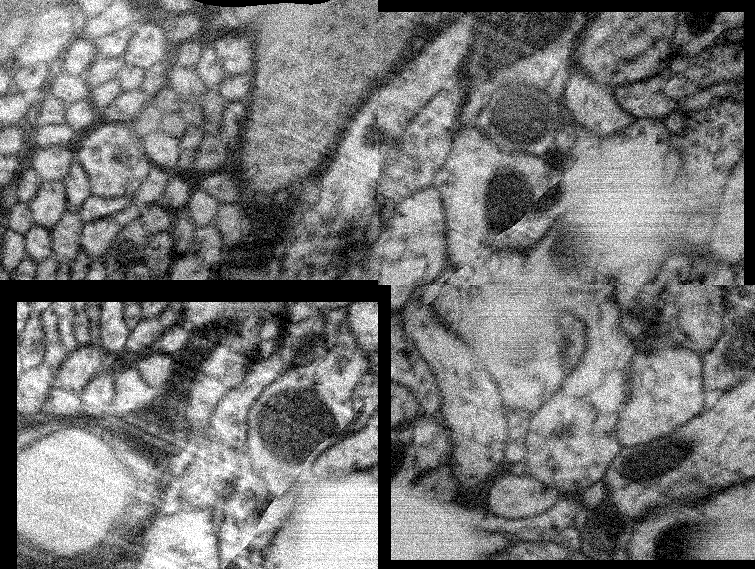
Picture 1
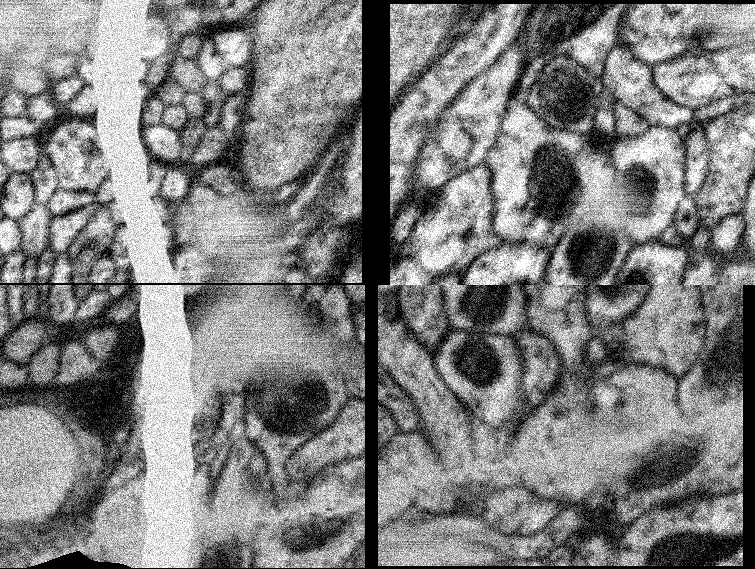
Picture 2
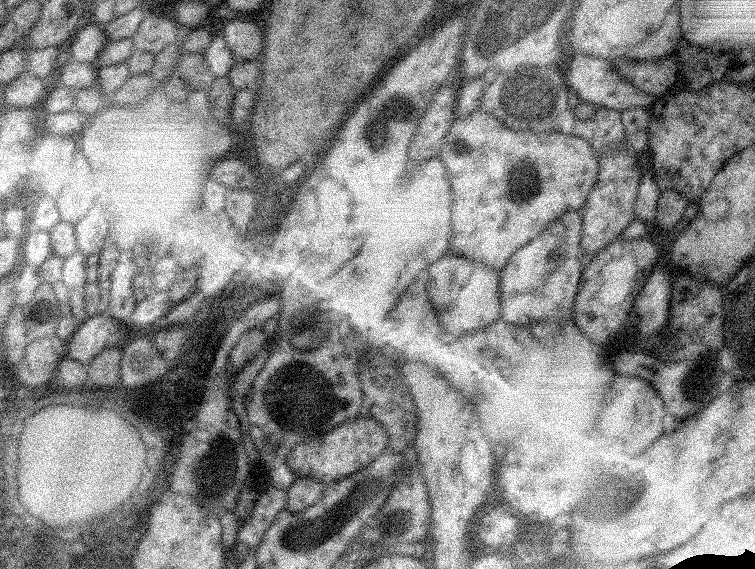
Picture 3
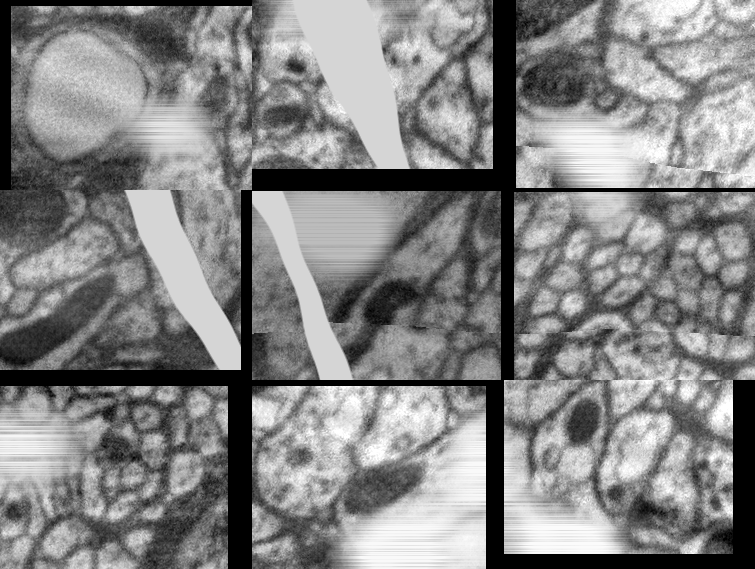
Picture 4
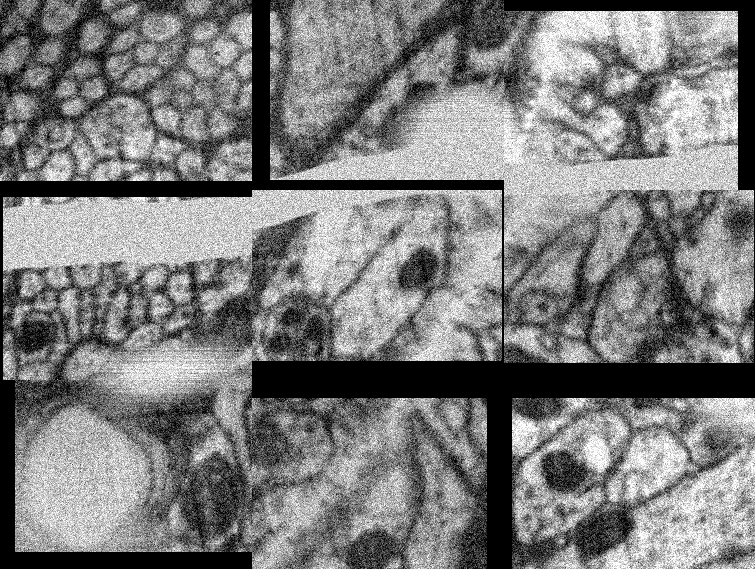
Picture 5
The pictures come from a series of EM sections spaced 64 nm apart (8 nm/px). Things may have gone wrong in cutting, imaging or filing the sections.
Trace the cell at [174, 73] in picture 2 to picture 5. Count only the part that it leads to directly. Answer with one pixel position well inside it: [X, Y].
[197, 61]

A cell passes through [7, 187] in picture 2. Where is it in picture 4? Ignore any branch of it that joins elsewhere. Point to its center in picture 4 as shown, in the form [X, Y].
[34, 404]

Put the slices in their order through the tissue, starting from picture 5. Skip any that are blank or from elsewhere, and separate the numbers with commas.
5, 3, 4, 1, 2

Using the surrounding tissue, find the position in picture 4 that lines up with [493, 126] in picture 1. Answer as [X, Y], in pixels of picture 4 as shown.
[529, 89]

